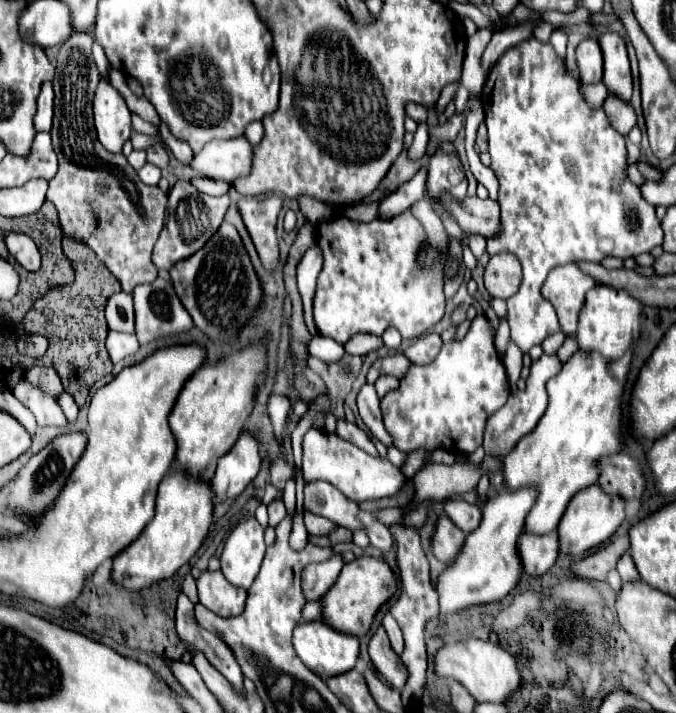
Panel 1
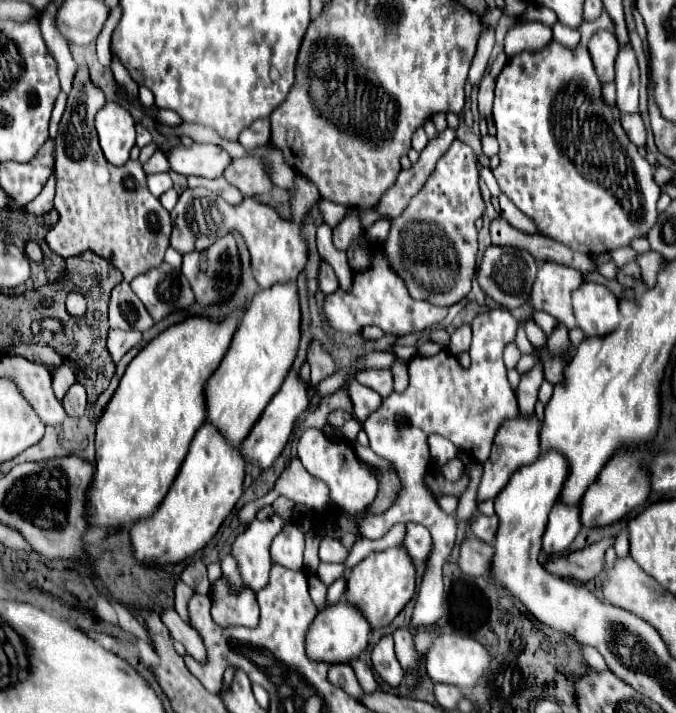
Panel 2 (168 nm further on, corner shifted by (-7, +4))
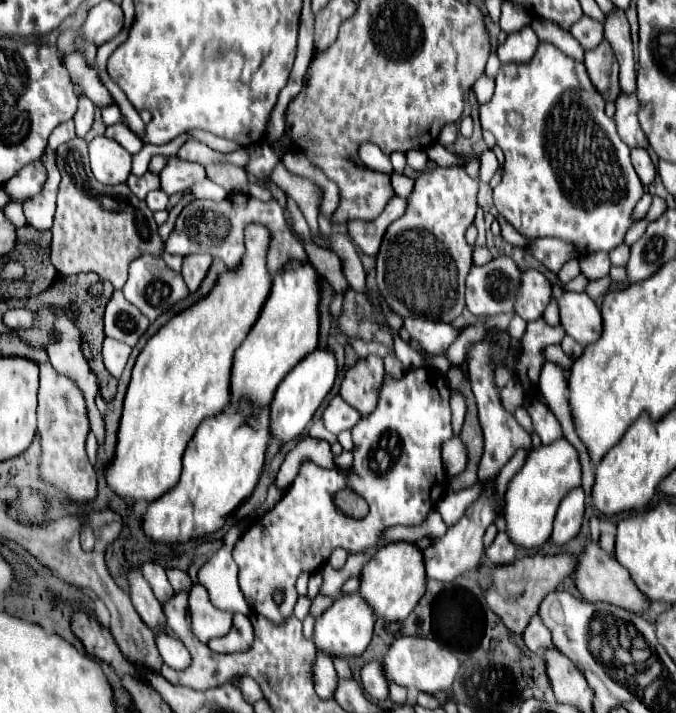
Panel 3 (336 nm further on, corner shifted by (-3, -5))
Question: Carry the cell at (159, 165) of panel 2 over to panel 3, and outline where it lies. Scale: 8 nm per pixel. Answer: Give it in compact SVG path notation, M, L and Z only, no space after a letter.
M148 171L146 175L142 175L142 177L130 175L126 183L128 183L130 191L132 191L136 197L140 197L140 199L146 199L146 195L148 195L150 191L160 189L160 179L158 179L158 175L150 173L150 171Z

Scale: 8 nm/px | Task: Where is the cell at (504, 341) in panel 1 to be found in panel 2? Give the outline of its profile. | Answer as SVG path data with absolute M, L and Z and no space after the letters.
M512 342L512 344L508 344L506 348L504 348L504 362L506 362L506 368L510 370L510 368L514 368L516 364L518 364L518 360L520 360L520 348L516 346L516 342Z

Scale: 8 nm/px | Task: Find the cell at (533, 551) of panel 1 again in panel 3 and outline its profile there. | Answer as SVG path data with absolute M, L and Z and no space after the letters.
M578 487L578 489L572 489L558 507L552 541L556 545L564 545L572 537L576 537L580 531L582 519L584 519L584 491L582 487Z

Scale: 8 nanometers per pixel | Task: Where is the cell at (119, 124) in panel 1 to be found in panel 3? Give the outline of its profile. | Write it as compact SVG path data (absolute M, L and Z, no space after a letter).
M96 137L90 141L90 165L94 177L104 185L126 183L130 175L130 153L112 139Z

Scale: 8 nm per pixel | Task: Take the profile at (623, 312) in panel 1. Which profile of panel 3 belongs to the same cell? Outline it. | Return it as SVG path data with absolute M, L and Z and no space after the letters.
M564 293L560 297L560 325L582 347L602 333L602 315L586 293Z

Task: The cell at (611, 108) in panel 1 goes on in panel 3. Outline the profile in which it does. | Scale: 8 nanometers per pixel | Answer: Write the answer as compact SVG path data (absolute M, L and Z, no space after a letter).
M642 147L632 149L632 165L634 165L634 169L636 169L642 185L644 187L652 185L652 181L656 177L656 167L654 167L650 155L646 153L646 149L642 149Z

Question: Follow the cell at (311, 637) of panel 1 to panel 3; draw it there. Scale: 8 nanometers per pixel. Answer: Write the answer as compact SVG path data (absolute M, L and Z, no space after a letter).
M360 593L342 595L338 597L314 623L314 643L316 647L328 655L342 655L342 657L354 657L364 653L372 639L372 627L374 627L374 611L372 607L360 597Z

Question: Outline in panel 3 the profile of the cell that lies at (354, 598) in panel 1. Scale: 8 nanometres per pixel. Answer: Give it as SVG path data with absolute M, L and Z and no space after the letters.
M396 541L378 549L376 555L362 569L360 595L368 601L368 605L376 611L378 617L388 621L404 621L416 603L422 599L426 589L426 573L424 573L424 557L422 551L414 543Z

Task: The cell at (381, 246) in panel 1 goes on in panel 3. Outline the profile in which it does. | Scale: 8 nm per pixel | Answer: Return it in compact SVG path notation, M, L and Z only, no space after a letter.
M404 319L404 329L432 355L446 355L450 345L460 335L460 329L452 327L450 323L428 319Z

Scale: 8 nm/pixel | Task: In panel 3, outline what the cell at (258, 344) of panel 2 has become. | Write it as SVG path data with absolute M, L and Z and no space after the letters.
M290 261L274 275L270 297L256 325L234 355L230 403L244 397L254 407L268 407L282 377L286 377L286 373L292 371L300 359L318 347L320 277L322 275L310 261Z

